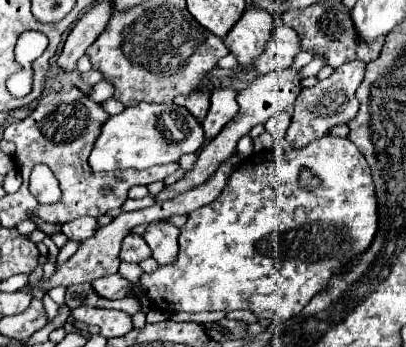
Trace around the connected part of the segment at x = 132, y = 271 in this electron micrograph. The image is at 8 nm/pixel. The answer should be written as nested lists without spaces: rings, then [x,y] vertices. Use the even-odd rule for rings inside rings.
[[[121,263],[119,273],[123,273],[125,279],[129,279],[135,287],[139,287],[139,279],[141,279],[141,275],[143,275],[143,269],[141,269],[139,265],[133,265],[133,263]]]

